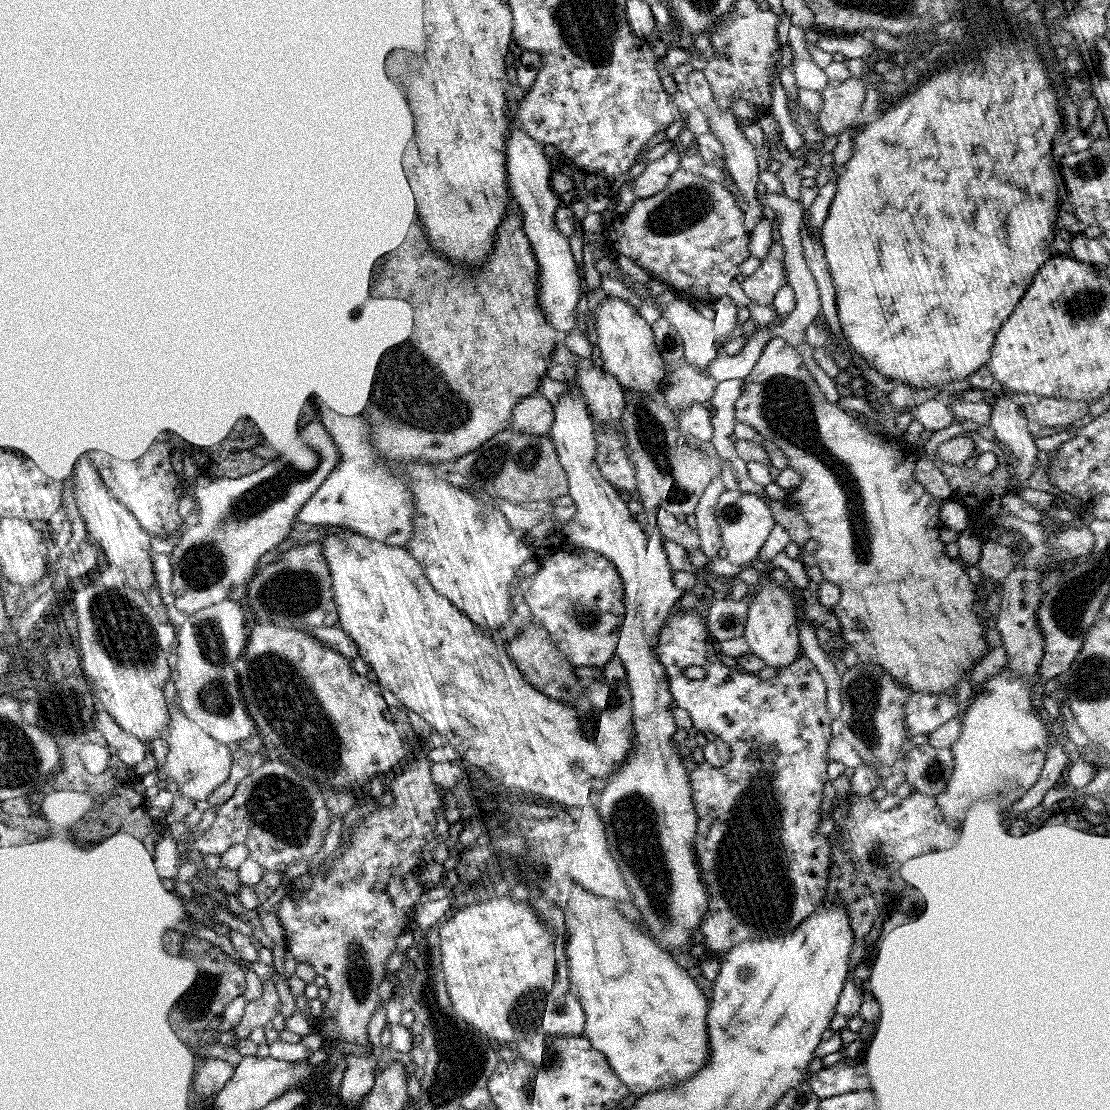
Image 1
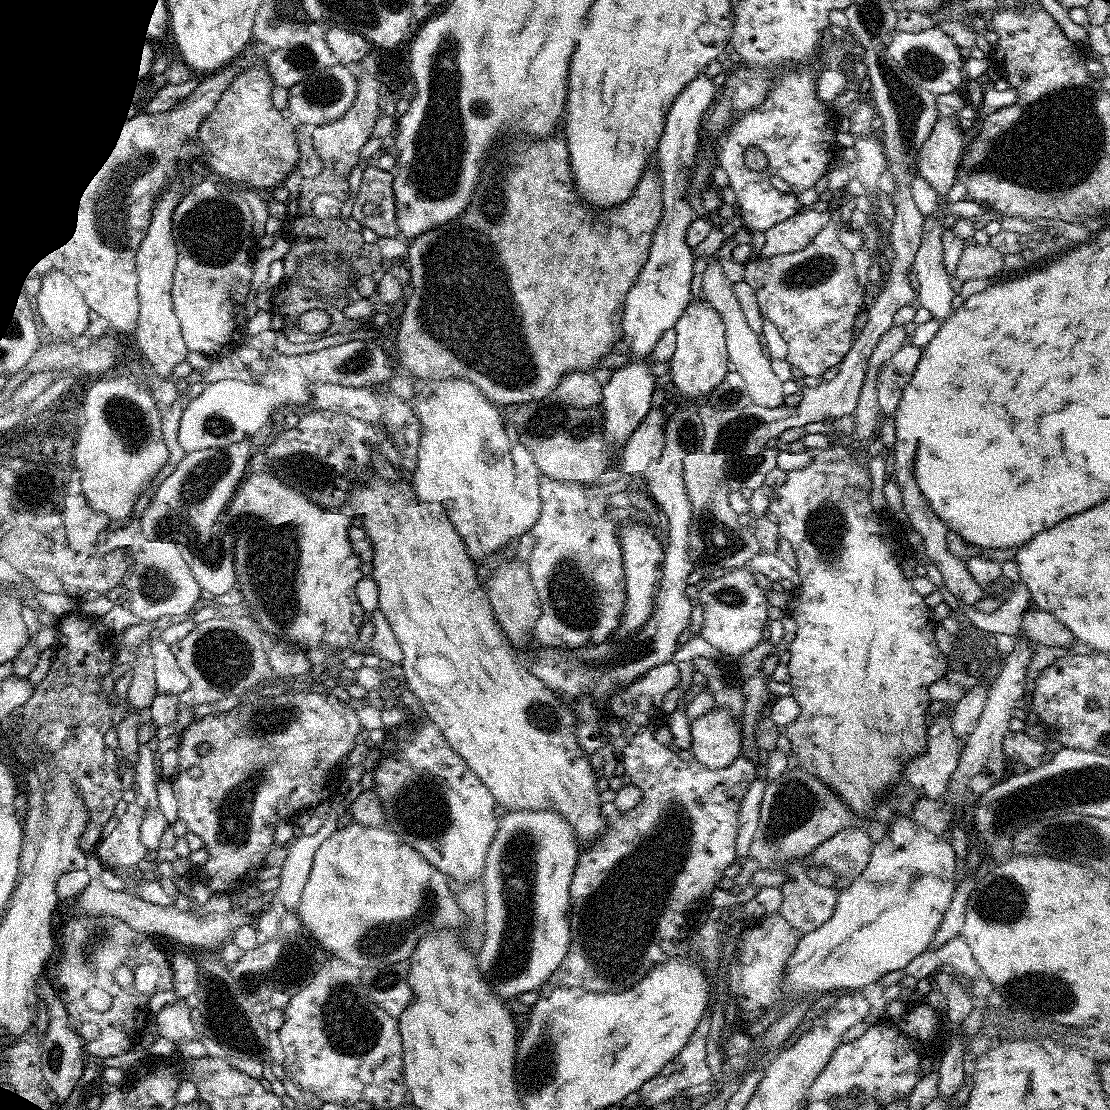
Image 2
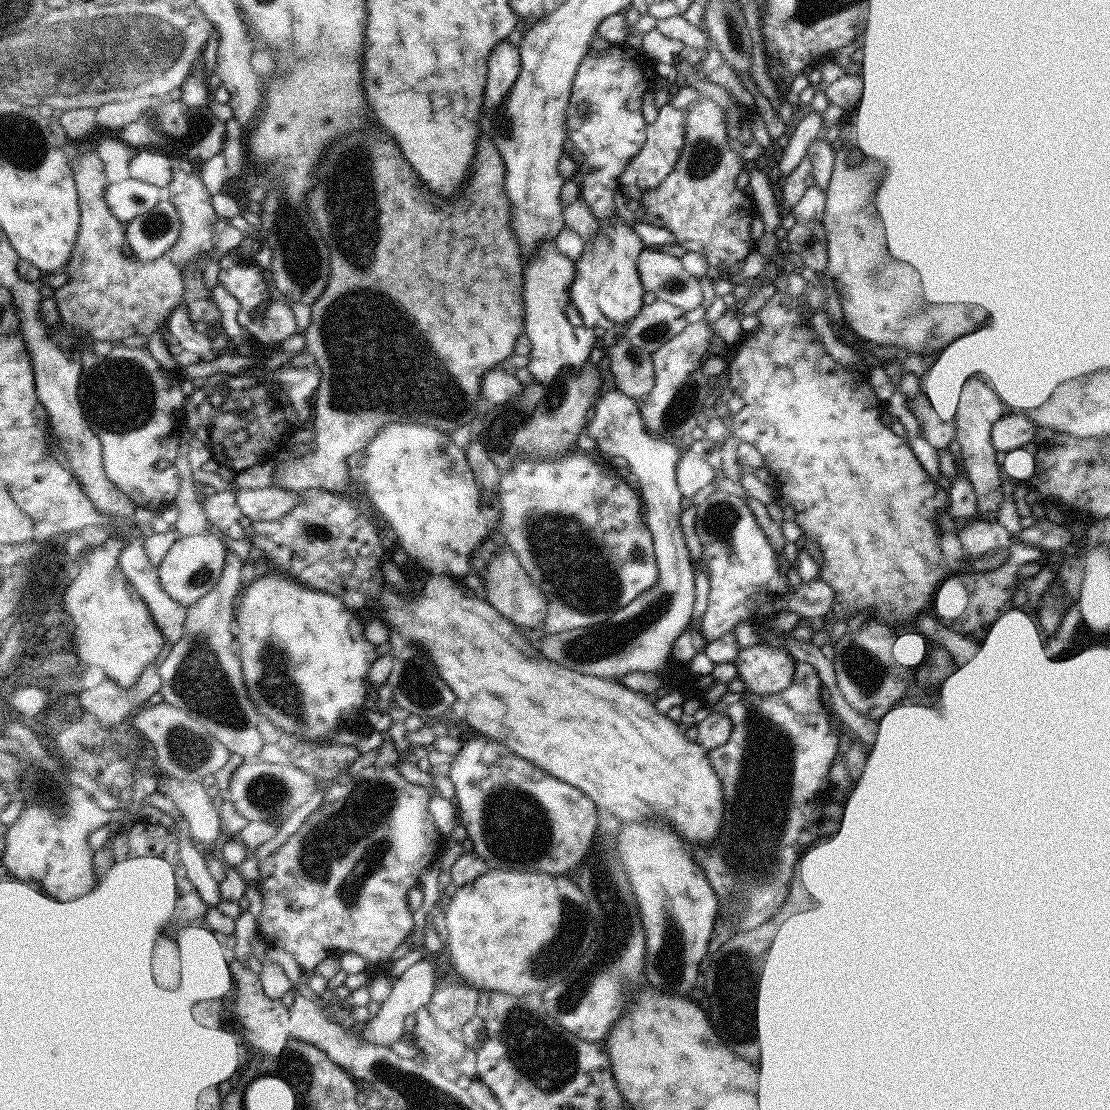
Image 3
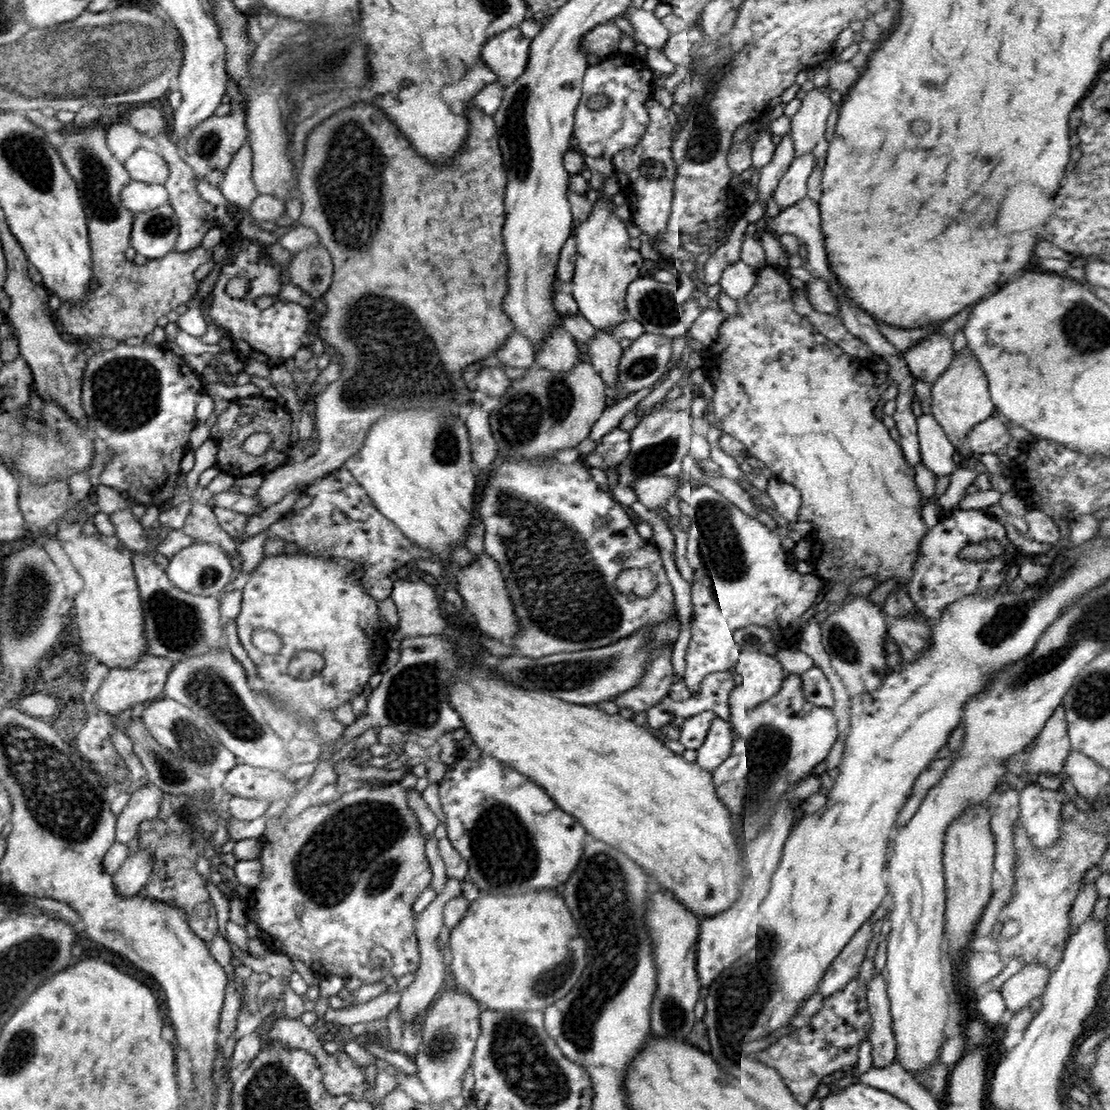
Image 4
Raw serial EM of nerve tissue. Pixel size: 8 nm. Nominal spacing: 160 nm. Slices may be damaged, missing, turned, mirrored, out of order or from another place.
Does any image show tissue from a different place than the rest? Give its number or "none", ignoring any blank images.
none

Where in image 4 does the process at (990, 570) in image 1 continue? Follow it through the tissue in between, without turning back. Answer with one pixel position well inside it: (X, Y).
(961, 397)

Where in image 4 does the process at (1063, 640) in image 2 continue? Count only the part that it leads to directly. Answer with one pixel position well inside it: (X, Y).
(991, 435)

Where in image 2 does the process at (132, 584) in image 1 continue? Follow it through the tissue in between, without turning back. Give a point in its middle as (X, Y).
(158, 332)

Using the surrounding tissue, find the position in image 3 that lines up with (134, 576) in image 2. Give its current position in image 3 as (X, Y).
(162, 759)

